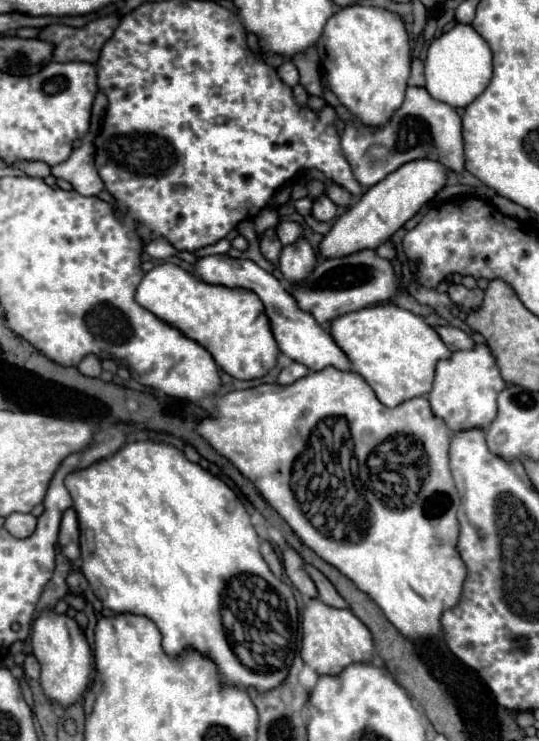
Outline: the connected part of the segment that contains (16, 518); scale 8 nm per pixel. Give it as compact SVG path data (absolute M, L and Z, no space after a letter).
M11 514L5 518L5 528L15 536L15 538L27 538L35 532L37 518L33 514Z

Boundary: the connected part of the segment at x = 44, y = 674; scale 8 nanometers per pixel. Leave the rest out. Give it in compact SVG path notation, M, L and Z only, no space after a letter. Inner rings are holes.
M49 608L41 610L33 622L31 650L41 664L41 688L45 696L59 702L63 708L75 704L75 700L87 690L91 672L91 648L77 620L69 614L57 614Z

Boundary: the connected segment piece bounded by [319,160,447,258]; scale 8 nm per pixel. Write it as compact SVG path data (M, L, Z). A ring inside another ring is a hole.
M413 160L391 172L379 184L371 186L361 200L343 212L333 222L331 230L319 242L319 254L323 258L343 258L361 250L377 250L385 244L409 218L413 218L421 206L435 198L435 194L447 182L447 168L437 160Z

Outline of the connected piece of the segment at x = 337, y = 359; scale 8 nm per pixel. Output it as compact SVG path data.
M227 254L205 256L193 264L193 276L207 284L217 284L217 286L225 286L225 288L243 288L243 290L255 292L265 306L265 316L271 320L271 330L273 330L279 350L285 356L289 356L291 360L307 366L313 372L323 370L327 366L335 366L339 370L349 370L347 356L333 342L329 332L325 332L319 324L315 324L315 320L311 320L311 316L307 316L307 312L301 312L297 308L295 300L291 300L291 294L281 286L281 282L273 274L259 268L253 260L231 258Z

